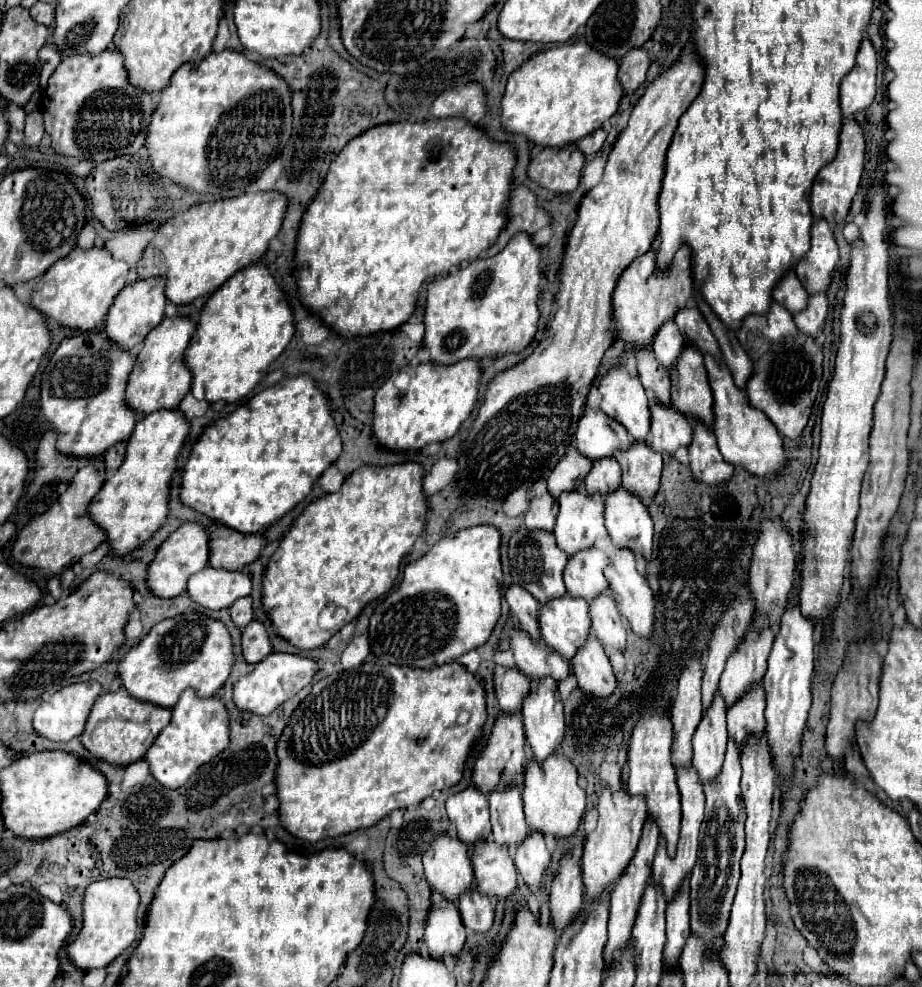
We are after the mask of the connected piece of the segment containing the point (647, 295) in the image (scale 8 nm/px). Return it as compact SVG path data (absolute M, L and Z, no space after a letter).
M659 236L645 256L639 256L619 278L619 284L613 294L613 316L615 326L619 328L617 340L625 342L625 350L637 350L645 344L651 344L653 334L661 324L671 320L679 308L685 308L687 300L693 296L693 276L691 276L691 248L681 246L675 252L675 258L669 266L657 268L657 248Z

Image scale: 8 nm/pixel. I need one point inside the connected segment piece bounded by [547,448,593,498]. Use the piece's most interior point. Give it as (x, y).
(569, 473)

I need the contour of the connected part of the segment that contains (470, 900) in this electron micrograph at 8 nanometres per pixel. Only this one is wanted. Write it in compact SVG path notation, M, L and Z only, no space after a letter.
M469 888L459 896L459 910L465 928L473 932L487 932L493 924L493 908L487 896L481 896L477 888Z

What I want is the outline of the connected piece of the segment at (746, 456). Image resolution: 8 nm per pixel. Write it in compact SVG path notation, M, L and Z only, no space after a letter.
M705 356L705 368L709 374L709 384L713 390L713 434L717 438L717 446L725 460L733 466L743 466L751 474L773 474L785 464L783 438L779 436L773 422L763 414L751 408L745 392L733 384L729 376L729 368L723 362L713 360L713 356Z

